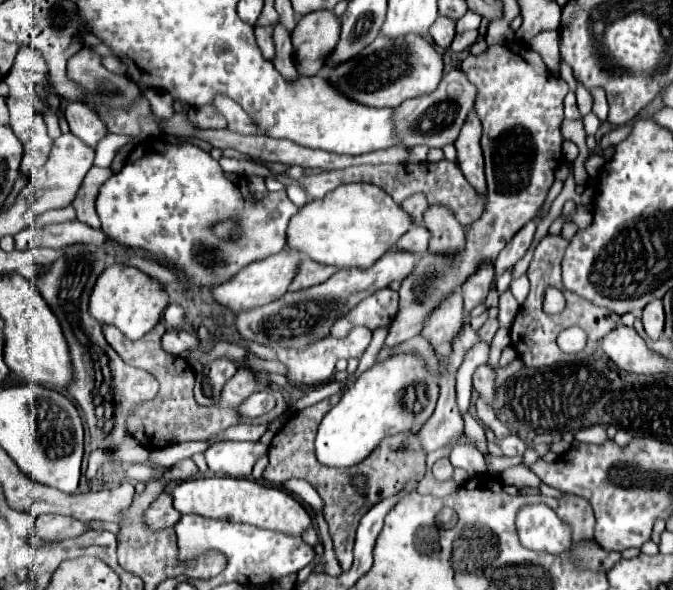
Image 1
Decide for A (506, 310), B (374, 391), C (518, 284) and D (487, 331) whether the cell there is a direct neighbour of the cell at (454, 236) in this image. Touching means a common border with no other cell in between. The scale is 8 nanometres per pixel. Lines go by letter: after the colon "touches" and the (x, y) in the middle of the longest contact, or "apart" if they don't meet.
A: apart
B: apart
C: apart
D: apart

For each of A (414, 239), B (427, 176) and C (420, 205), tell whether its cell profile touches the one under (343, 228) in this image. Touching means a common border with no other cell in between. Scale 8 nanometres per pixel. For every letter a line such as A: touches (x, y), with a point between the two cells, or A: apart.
A: touches (402, 235)
B: touches (360, 182)
C: touches (408, 214)

